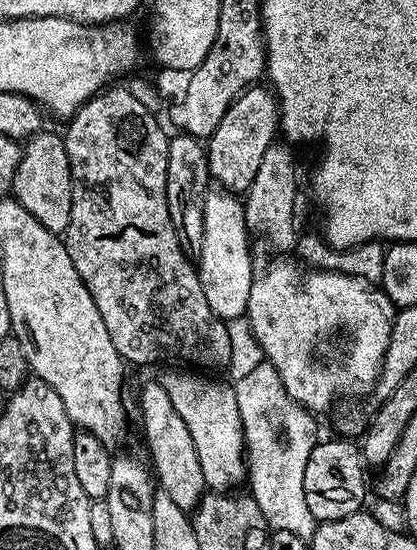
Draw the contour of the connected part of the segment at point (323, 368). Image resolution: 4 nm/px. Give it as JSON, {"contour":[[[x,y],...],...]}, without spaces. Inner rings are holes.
{"contour":[[[286,258],[274,264],[254,281],[245,317],[250,320],[254,336],[263,348],[265,359],[280,374],[284,390],[298,404],[315,414],[330,408],[341,396],[358,396],[361,392],[373,393],[378,376],[382,373],[384,354],[392,338],[396,309],[377,283],[359,276],[339,272],[303,270],[297,263],[289,264]]]}

